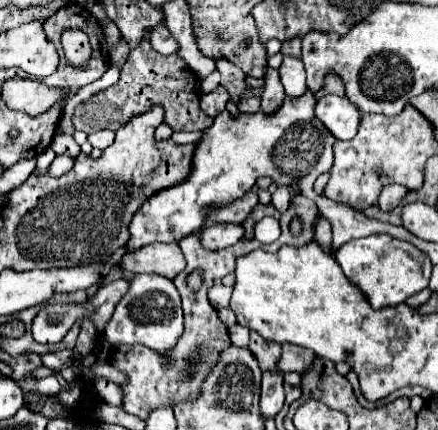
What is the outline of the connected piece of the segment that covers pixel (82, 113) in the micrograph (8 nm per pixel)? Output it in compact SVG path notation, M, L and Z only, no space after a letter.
M151 31L147 32L139 47L130 51L126 65L122 67L120 79L116 85L92 95L88 101L76 107L74 111L74 127L84 133L96 133L102 129L118 131L132 117L150 111L154 105L164 107L164 119L174 131L202 131L212 125L212 117L208 117L200 109L200 91L196 73L184 63L180 57L160 57L150 43Z

